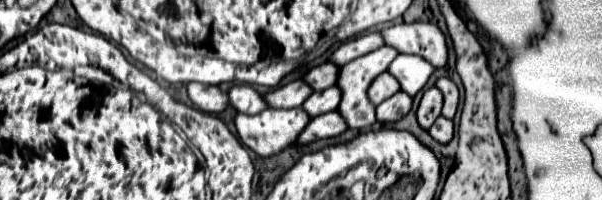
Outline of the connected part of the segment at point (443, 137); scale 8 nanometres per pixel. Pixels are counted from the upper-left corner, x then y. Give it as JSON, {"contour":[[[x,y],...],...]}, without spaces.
{"contour":[[[437,117],[437,121],[429,129],[429,135],[437,143],[449,143],[451,137],[453,137],[453,121],[445,119],[445,117]]]}

